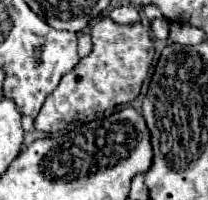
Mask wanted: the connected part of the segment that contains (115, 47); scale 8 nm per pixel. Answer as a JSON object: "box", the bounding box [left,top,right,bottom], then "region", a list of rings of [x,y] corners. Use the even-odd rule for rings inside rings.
{"box":[34,18,154,134],"region":[[[102,18],[92,26],[92,42],[92,52],[80,58],[80,62],[66,76],[62,76],[58,88],[46,98],[34,120],[34,128],[38,132],[56,134],[65,124],[128,104],[140,94],[142,82],[154,58],[154,44],[148,28],[142,24],[122,26],[110,18]]]}

